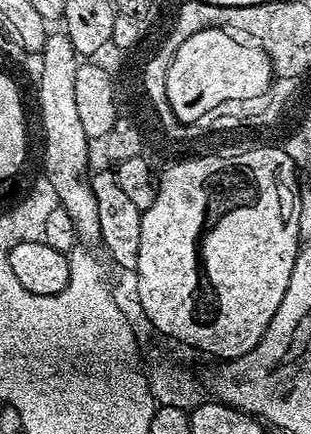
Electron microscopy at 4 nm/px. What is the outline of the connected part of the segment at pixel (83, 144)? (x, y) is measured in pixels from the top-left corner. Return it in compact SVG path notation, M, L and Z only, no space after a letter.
M57 31L48 34L43 50L40 52L41 75L39 77L39 115L43 131L43 173L54 194L58 206L67 211L75 224L78 240L85 245L98 244L99 207L89 174L89 145L91 139L86 135L83 123L76 111L75 78L80 65L78 54L71 47L69 37Z

